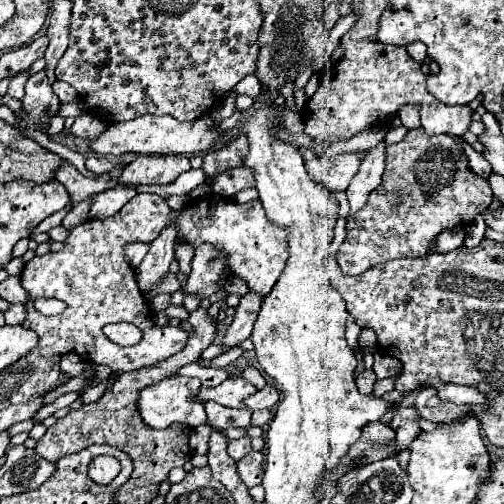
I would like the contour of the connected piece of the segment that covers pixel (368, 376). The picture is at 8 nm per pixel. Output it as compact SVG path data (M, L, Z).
M368 368L356 378L356 386L362 394L370 394L374 382L376 382L376 374L374 374L374 370L368 370Z

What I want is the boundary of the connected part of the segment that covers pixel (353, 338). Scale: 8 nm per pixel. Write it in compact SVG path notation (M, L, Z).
M348 318L348 322L346 322L346 340L348 340L348 344L350 344L350 348L352 348L352 352L356 354L358 352L358 336L360 336L360 332L362 332L362 328L356 324L356 320L354 318Z

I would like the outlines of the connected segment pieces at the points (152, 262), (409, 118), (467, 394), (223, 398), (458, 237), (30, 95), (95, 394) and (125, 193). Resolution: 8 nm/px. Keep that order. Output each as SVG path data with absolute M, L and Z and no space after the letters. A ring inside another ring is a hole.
M168 224L160 236L152 242L146 258L142 260L142 264L138 266L138 286L142 292L150 290L162 274L168 272L170 262L174 260L174 240L176 240L176 226Z
M414 106L402 108L402 112L398 112L398 116L400 116L400 120L402 120L402 126L406 126L408 130L420 126L420 116L418 116L418 110L416 110Z
M434 380L430 382L430 386L438 390L440 400L450 400L454 404L478 404L478 406L488 404L488 400L470 386L456 386L456 384L448 384L442 380Z
M236 376L236 378L226 378L222 384L218 384L214 388L202 388L198 394L198 400L202 400L202 402L214 400L228 408L246 408L244 406L246 396L252 396L256 390L258 388L252 386L250 382L246 382L242 376Z
M462 228L444 230L444 232L436 238L432 250L434 250L434 252L440 252L440 254L446 254L446 252L452 252L452 250L460 248L462 242L464 242L464 230L462 230Z
M38 72L28 78L22 104L24 104L24 110L28 110L28 116L20 116L22 126L48 124L52 116L58 112L60 100L54 94L44 72Z
M108 378L103 380L96 387L90 388L90 389L84 391L83 393L81 393L81 398L83 400L83 404L86 405L86 404L93 403L93 402L99 400L105 392L107 383L108 383Z
M116 186L106 192L100 192L100 194L96 194L94 204L90 208L90 218L112 216L112 212L118 212L134 196L136 196L136 190L128 188L128 186Z

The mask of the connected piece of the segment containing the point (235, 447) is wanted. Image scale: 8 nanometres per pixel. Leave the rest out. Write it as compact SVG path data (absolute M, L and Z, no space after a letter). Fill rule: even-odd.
M244 436L244 438L230 440L230 442L228 442L228 454L230 454L234 460L242 460L242 458L248 456L250 452L252 452L252 438L250 438L250 436Z

